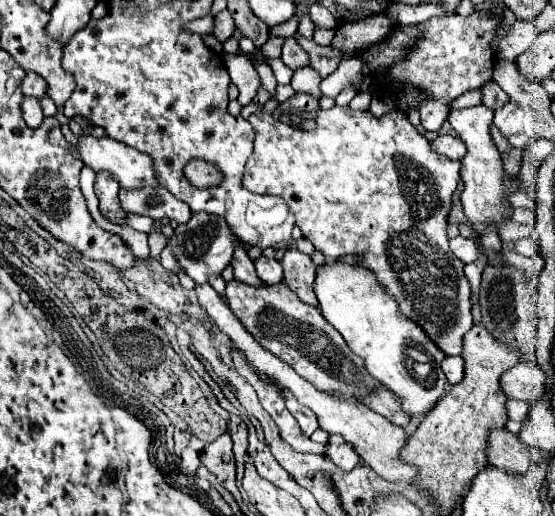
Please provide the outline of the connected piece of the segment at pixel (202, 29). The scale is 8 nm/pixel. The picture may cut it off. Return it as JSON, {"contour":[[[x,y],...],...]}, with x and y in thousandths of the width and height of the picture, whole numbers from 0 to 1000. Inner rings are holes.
{"contour":[[[364,33],[364,37],[350,37],[335,48],[335,60],[342,64],[357,64],[357,68],[371,68],[382,64],[382,33]]]}

